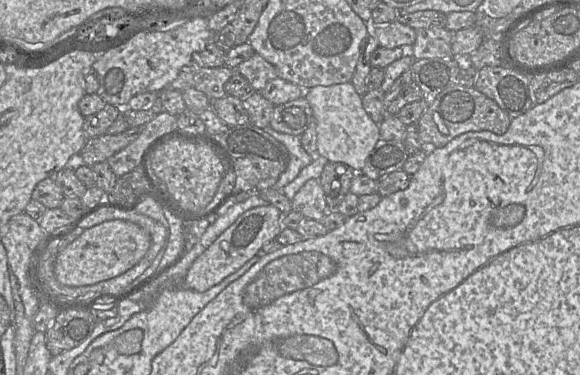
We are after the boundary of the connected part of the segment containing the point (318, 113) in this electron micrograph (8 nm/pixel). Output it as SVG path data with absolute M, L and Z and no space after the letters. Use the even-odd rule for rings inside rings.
M351 82L330 86L315 86L303 95L312 109L316 123L317 154L329 162L340 162L359 173L380 139L379 124L365 112L360 96Z

